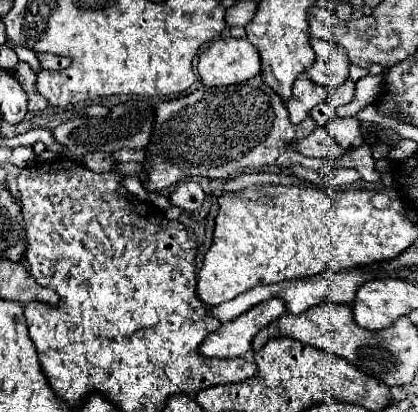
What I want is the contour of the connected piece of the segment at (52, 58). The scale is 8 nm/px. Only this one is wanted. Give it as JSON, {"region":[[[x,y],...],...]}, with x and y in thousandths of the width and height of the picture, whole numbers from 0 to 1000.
{"region":[[[89,133],[98,158],[112,163],[112,167],[156,167],[165,163],[165,143],[156,138],[141,138],[141,133]]]}

